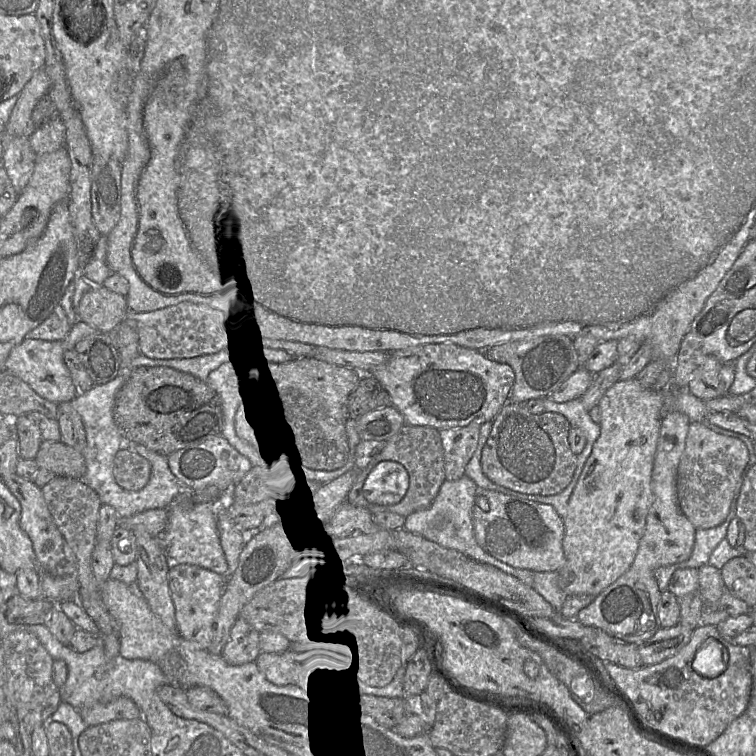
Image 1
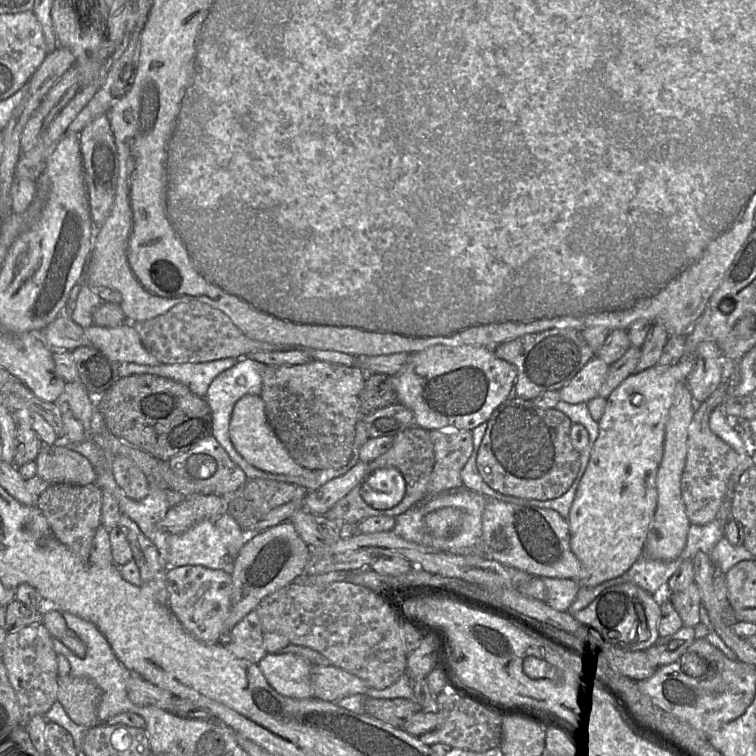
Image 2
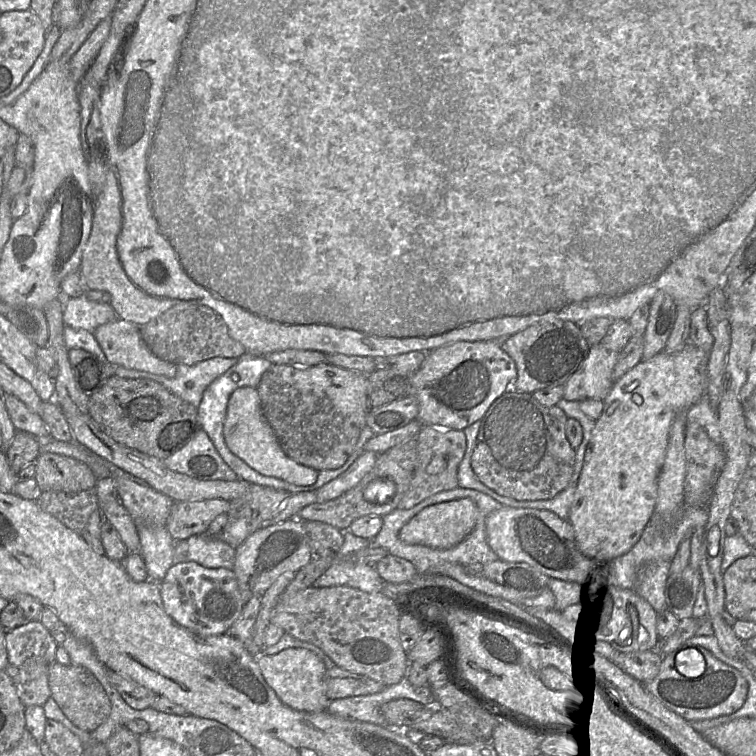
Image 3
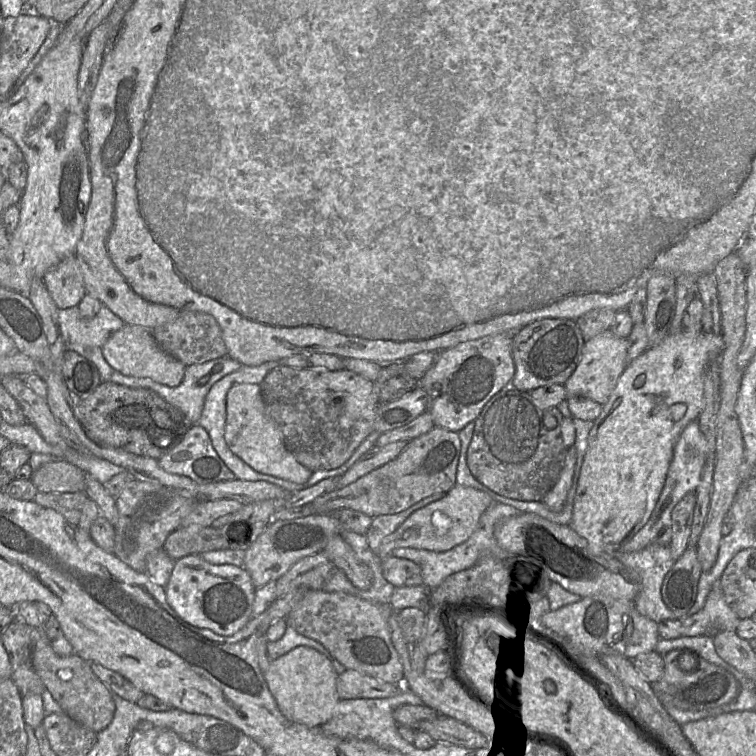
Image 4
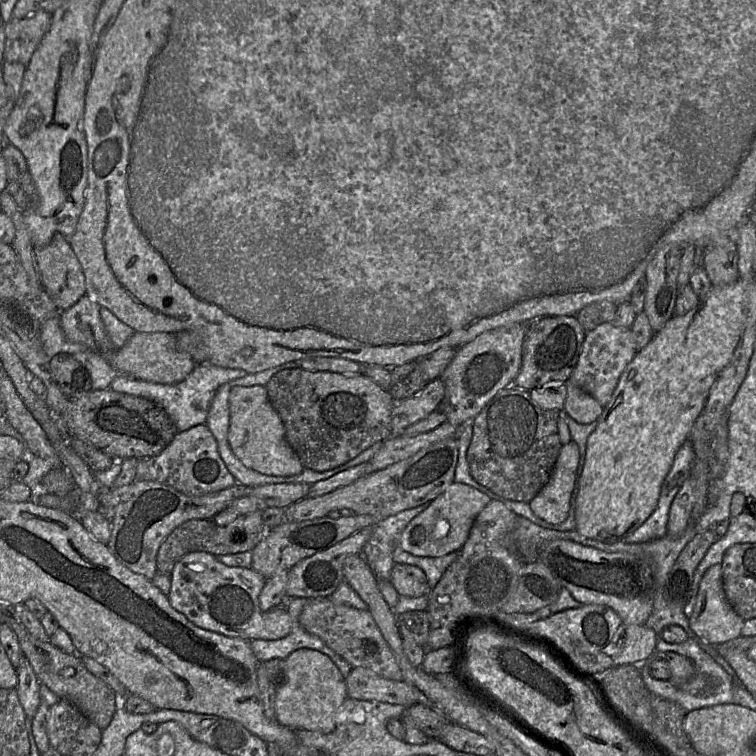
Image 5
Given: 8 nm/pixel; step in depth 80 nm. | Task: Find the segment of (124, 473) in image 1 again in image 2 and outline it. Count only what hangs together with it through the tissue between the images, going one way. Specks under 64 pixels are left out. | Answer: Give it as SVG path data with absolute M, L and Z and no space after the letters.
M122 455L113 457L112 470L116 483L130 499L139 501L149 494L146 475L131 459Z

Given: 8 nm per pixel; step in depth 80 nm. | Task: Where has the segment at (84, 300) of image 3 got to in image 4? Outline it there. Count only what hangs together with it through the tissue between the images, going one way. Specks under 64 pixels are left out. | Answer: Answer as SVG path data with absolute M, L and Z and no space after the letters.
M102 305L98 313L92 318L82 317L78 306L58 310L58 326L66 350L68 350L69 345L74 344L102 348L108 338L124 325L123 320L104 305Z

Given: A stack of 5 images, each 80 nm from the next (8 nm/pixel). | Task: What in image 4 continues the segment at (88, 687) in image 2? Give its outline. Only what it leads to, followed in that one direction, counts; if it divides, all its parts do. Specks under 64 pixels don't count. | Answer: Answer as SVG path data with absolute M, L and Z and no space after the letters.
M46 638L35 642L32 652L32 664L35 672L64 713L96 733L102 731L111 723L115 713L115 703L109 688L94 674L85 659L76 653L64 657L57 655L52 648L51 641Z

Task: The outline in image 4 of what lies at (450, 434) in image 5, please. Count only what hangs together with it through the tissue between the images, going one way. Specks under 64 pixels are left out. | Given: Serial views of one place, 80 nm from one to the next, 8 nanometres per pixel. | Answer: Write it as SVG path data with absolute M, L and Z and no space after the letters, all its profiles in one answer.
M399 441L385 446L374 446L368 450L347 472L338 477L337 489L348 486L373 470L396 459L408 442Z

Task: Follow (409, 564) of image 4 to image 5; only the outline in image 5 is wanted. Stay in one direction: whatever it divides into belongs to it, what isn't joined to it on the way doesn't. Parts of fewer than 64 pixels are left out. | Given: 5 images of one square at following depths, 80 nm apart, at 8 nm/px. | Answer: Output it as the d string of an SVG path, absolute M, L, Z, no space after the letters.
M396 563L389 581L399 596L428 596L432 590L424 571L414 565Z

